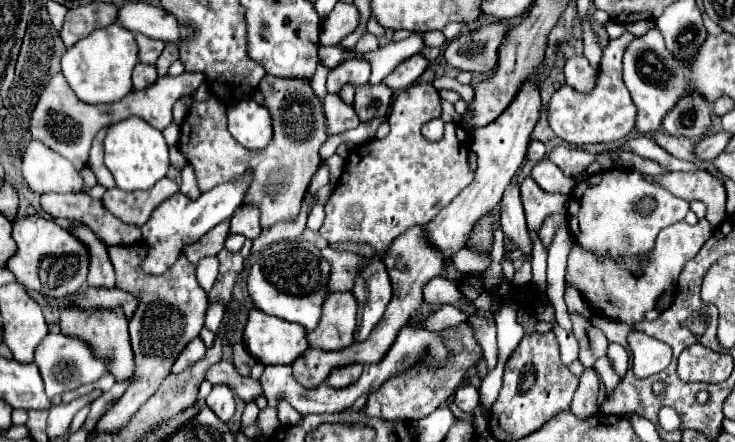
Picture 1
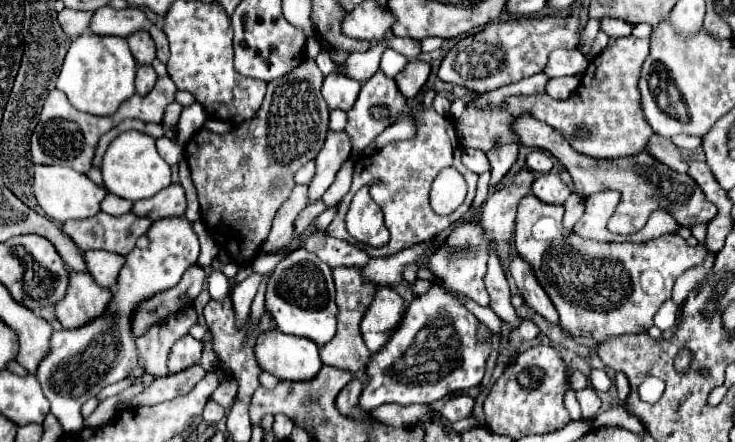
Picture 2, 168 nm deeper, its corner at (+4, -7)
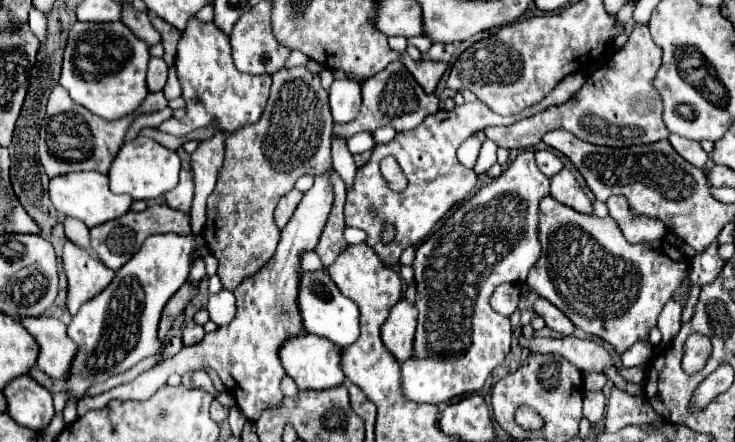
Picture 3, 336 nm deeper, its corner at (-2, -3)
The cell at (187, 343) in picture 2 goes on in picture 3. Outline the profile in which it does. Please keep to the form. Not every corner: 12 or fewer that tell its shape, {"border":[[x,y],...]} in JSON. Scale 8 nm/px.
{"border":[[188,322],[182,330],[184,346],[202,342],[204,332],[196,322]]}

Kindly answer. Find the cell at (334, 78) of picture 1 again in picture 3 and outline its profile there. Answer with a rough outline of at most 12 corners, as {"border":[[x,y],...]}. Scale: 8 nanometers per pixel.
{"border":[[334,80],[330,110],[334,122],[350,122],[362,104],[356,80]]}

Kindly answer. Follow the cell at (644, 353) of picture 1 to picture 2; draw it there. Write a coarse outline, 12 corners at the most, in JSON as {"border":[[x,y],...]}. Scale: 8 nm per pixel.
{"border":[[528,194],[514,246],[574,338],[650,328],[708,252],[618,254]]}

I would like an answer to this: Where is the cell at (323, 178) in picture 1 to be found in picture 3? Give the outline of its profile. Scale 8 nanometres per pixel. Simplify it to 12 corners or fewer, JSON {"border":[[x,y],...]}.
{"border":[[294,188],[276,206],[276,226],[280,230],[290,222],[302,200]]}

